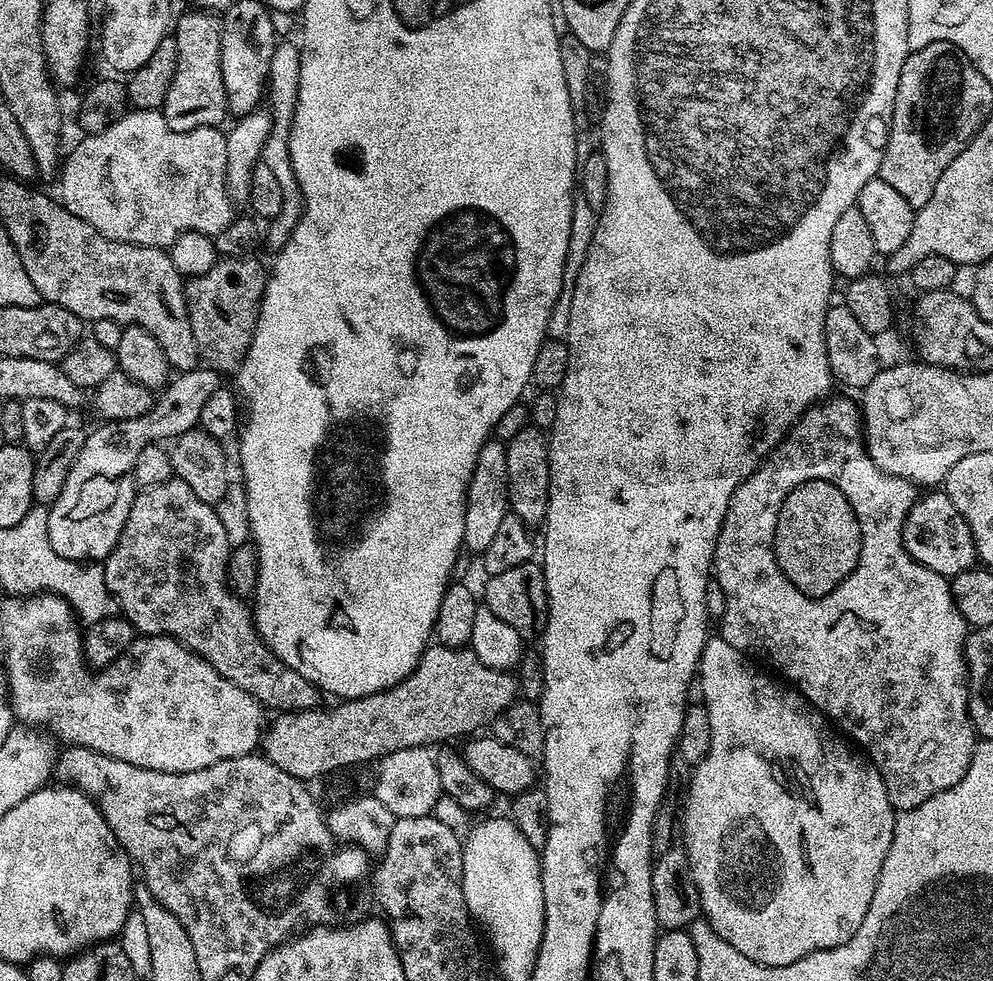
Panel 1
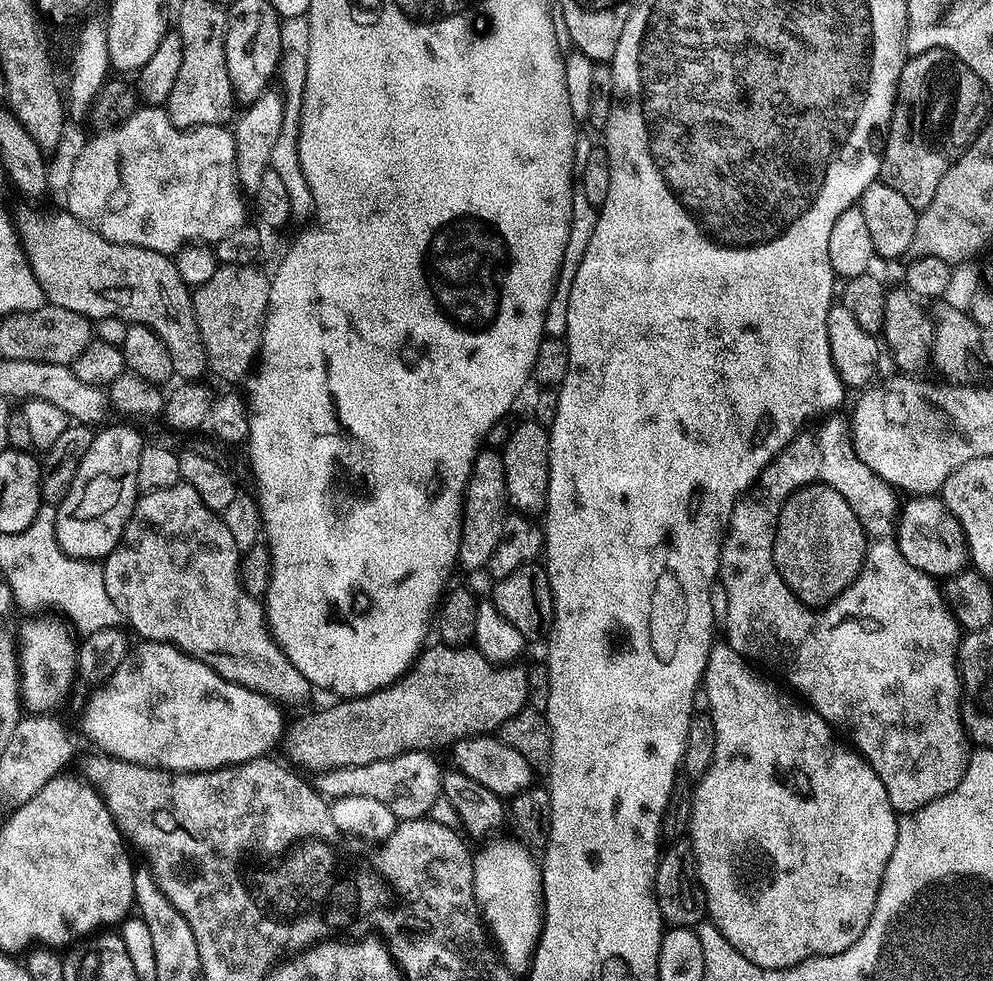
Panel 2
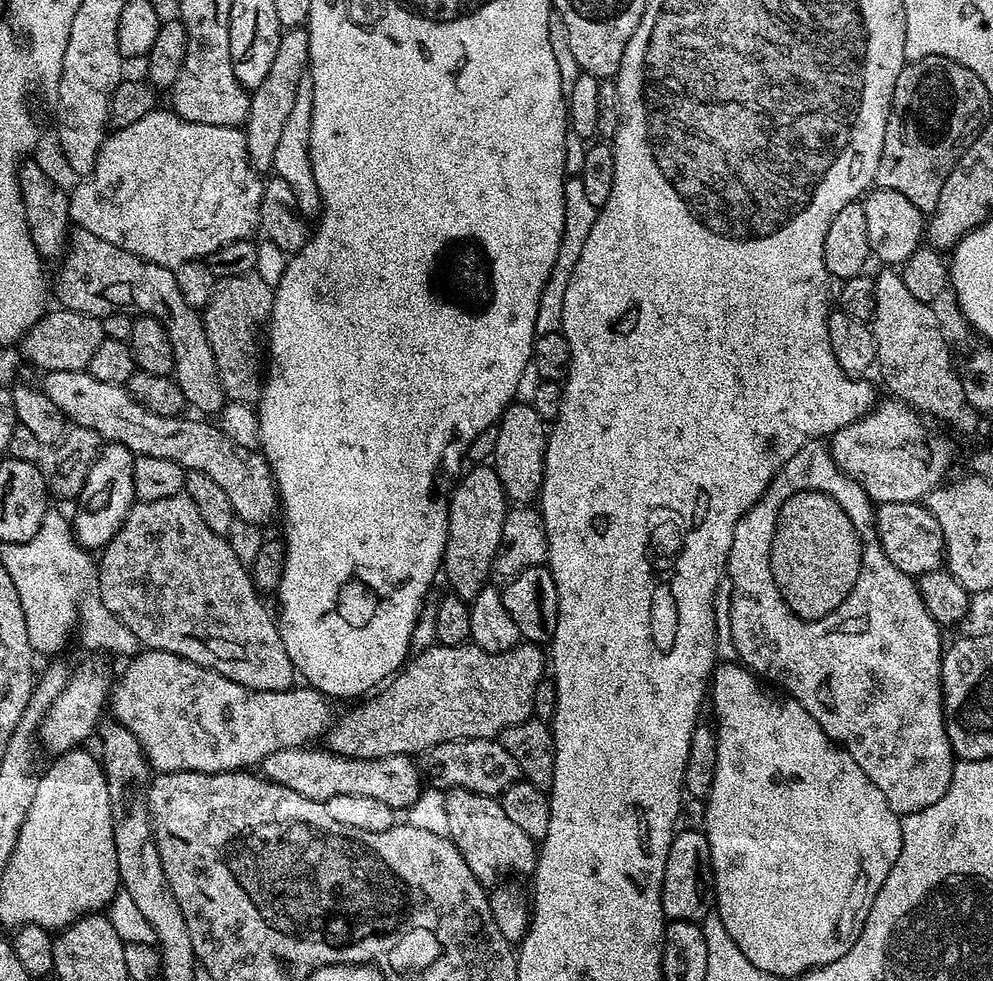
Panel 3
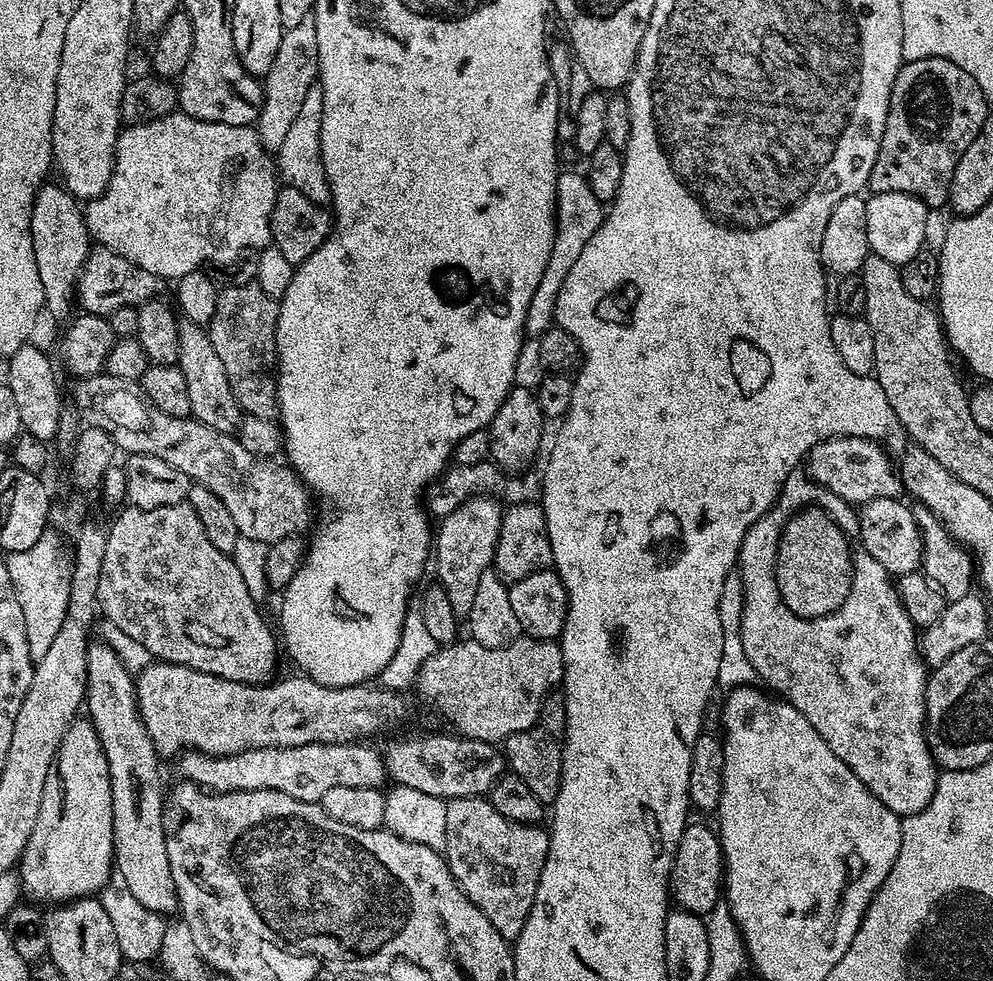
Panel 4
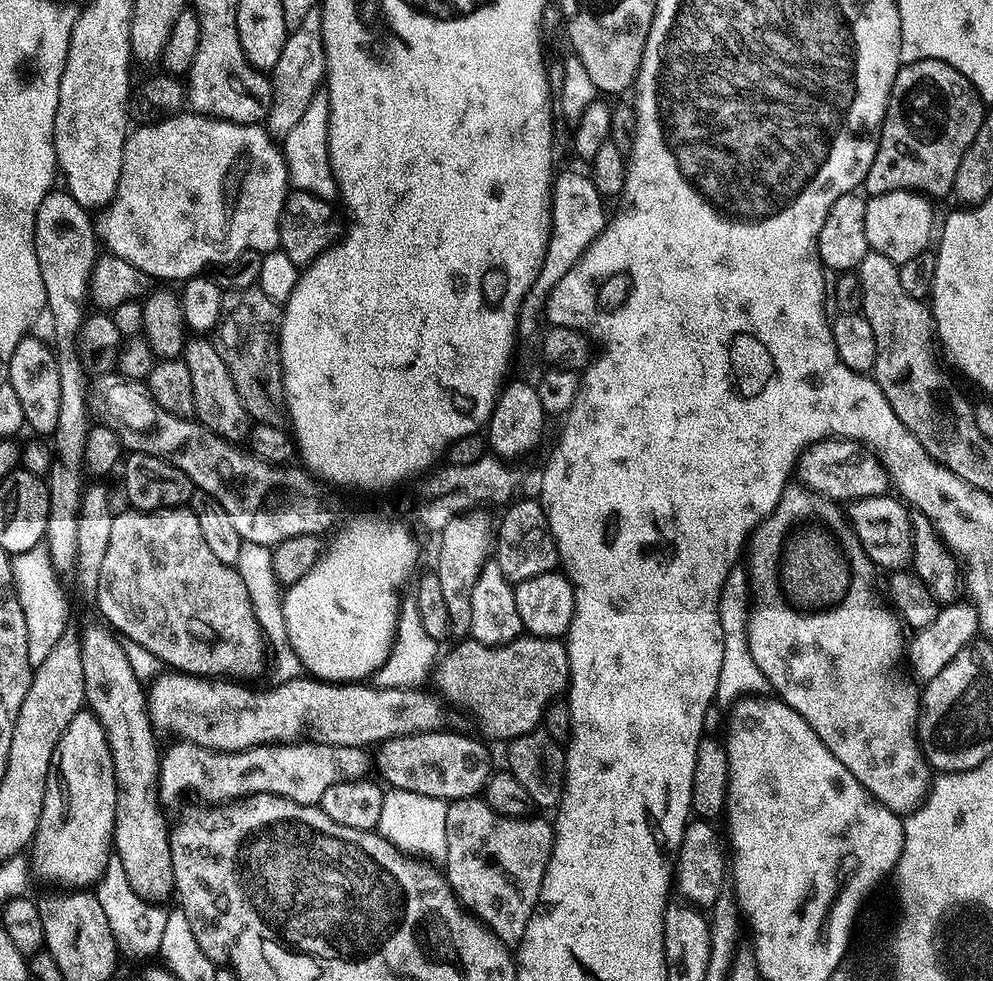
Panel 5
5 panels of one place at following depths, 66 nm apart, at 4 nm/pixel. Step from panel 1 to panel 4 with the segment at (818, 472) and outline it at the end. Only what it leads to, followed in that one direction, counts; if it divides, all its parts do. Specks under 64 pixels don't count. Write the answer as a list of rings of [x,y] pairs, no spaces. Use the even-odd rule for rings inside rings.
[[[797,470],[789,474],[784,483],[784,487],[780,490],[780,496],[776,500],[776,503],[773,504],[770,511],[762,518],[758,518],[758,522],[754,522],[750,526],[750,530],[746,534],[746,538],[740,547],[738,575],[742,582],[742,590],[744,591],[742,622],[740,623],[742,650],[746,650],[746,658],[750,658],[750,666],[754,666],[757,677],[759,677],[761,681],[764,679],[765,682],[769,684],[767,687],[771,689],[777,697],[787,700],[789,704],[793,704],[793,706],[804,715],[806,722],[810,722],[810,726],[814,726],[814,730],[818,730],[818,734],[822,734],[826,746],[830,746],[830,750],[834,750],[834,754],[838,754],[838,758],[842,758],[842,762],[846,762],[846,766],[850,766],[850,770],[854,770],[856,777],[858,777],[895,816],[901,818],[913,816],[928,805],[930,798],[934,798],[936,777],[938,775],[936,759],[932,756],[932,751],[928,749],[928,737],[926,735],[926,725],[924,722],[924,699],[926,698],[926,692],[928,690],[930,668],[921,655],[917,625],[913,624],[910,614],[904,609],[904,603],[900,601],[897,585],[890,579],[889,573],[884,571],[884,567],[874,559],[867,561],[868,568],[857,567],[855,569],[852,577],[852,589],[846,598],[846,602],[842,602],[842,606],[839,610],[832,612],[829,616],[819,616],[817,620],[804,620],[801,616],[796,616],[785,606],[780,597],[778,582],[776,581],[776,548],[780,544],[780,532],[784,529],[785,522],[792,517],[792,513],[799,512],[801,508],[809,506],[819,506],[823,508],[824,511],[841,526],[849,526],[848,524],[855,525],[858,520],[857,509],[849,504],[848,501],[843,500],[838,494],[834,494],[830,489],[824,488],[821,484],[816,483],[811,476],[805,474],[803,471]]]

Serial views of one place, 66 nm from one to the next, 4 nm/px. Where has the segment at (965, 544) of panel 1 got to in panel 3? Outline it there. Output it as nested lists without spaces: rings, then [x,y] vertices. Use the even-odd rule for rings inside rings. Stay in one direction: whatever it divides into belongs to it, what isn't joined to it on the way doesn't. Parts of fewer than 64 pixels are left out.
[[[923,503],[914,504],[881,504],[876,508],[874,531],[878,546],[902,570],[913,578],[925,576],[927,572],[935,572],[945,563],[944,535]]]

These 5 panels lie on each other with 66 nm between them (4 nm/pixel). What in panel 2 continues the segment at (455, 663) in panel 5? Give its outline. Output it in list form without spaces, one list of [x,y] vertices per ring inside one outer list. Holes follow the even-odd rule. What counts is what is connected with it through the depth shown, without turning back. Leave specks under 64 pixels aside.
[[[437,643],[435,647],[425,647],[412,667],[388,687],[368,696],[337,699],[332,702],[336,704],[329,708],[302,717],[293,728],[291,725],[286,732],[289,758],[304,768],[310,768],[310,772],[315,774],[331,768],[366,766],[370,762],[382,762],[407,752],[431,753],[436,750],[432,748],[447,749],[471,736],[495,733],[527,705],[529,669],[523,668],[523,663],[494,664],[472,646]]]

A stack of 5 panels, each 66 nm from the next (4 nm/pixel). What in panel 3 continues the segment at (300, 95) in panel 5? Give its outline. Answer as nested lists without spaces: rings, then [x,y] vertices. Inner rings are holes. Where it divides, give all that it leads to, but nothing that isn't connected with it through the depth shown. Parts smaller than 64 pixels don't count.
[[[301,26],[281,31],[278,50],[273,64],[270,65],[270,74],[266,74],[262,86],[258,86],[251,93],[252,101],[248,119],[244,121],[242,131],[246,138],[248,160],[252,163],[252,167],[261,174],[272,172],[274,150],[278,147],[282,130],[286,127],[290,110],[294,106],[294,98],[298,94],[298,82],[305,79],[306,73],[309,71],[309,50],[307,27]]]

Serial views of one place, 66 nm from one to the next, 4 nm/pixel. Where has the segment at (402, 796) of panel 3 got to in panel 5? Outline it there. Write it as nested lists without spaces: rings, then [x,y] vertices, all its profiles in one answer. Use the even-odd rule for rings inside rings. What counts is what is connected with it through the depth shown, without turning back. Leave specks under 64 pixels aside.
[[[297,742],[294,744],[259,744],[257,748],[246,748],[241,752],[226,752],[219,754],[217,758],[208,764],[212,771],[210,786],[217,795],[228,802],[235,802],[245,796],[257,796],[258,794],[274,794],[287,800],[293,800],[299,804],[319,805],[322,794],[326,788],[336,781],[359,780],[370,768],[370,756],[363,748],[351,748],[342,746],[335,748],[329,744],[310,744]]]

